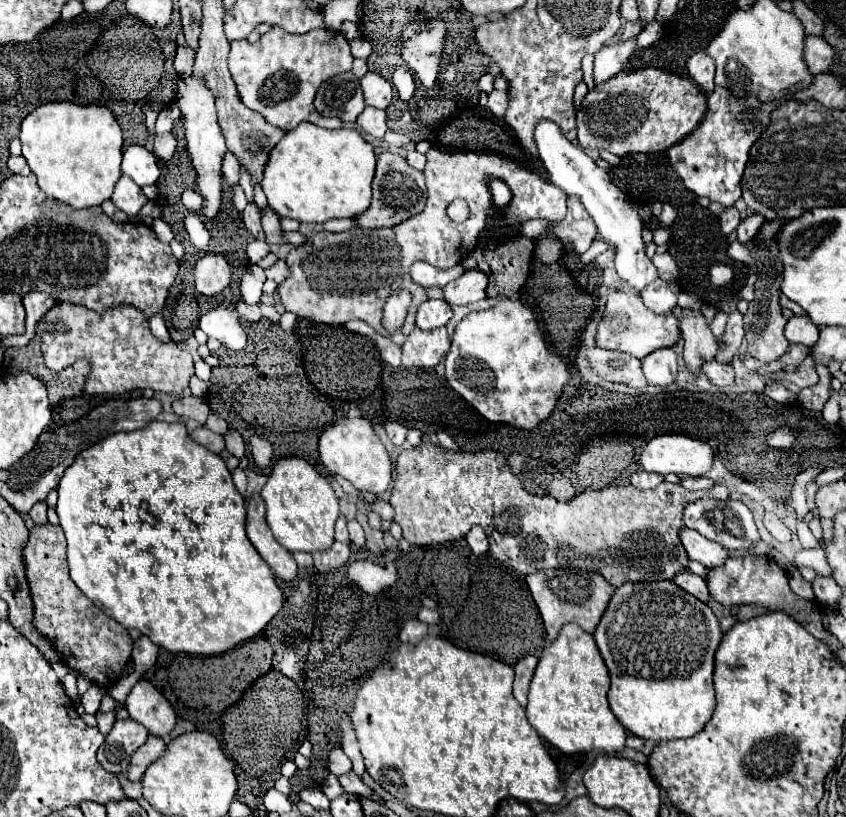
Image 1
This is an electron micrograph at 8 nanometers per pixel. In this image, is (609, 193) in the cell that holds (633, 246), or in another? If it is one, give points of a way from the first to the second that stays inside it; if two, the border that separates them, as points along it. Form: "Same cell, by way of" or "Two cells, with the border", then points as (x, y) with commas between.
Same cell, by way of (616, 212)

